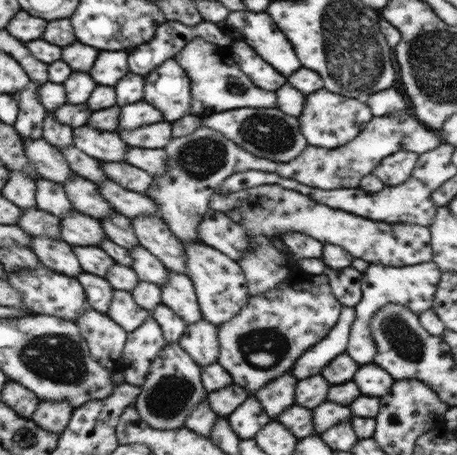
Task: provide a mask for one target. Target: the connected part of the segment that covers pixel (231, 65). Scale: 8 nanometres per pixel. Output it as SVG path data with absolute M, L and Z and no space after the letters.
M196 37L187 42L180 52L174 55L175 61L191 80L191 115L200 118L215 112L227 111L235 108L257 107L275 108L276 92L265 91L257 87L250 77L247 77L234 61L231 46L221 47L209 43L203 37Z

